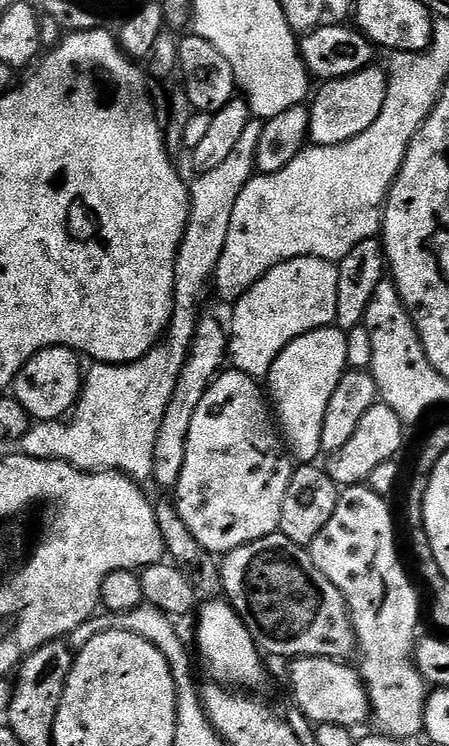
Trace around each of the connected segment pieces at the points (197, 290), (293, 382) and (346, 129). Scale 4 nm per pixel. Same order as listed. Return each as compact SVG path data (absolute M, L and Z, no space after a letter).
M249 120L228 157L215 170L199 173L196 181L191 181L190 214L176 255L174 310L166 335L141 360L129 364L93 363L92 369L87 369L80 398L67 420L33 423L26 435L17 441L16 448L21 455L39 460L66 461L80 471L123 472L137 482L151 479L158 428L182 374L182 366L188 361L201 311L200 299L207 288L209 291L218 258L222 258L226 234L230 234L234 202L238 202L238 194L242 194L256 172L256 150L263 129L263 120Z
M329 326L302 334L278 354L266 377L266 392L279 431L290 449L291 459L300 464L319 461L322 456L322 422L326 418L326 406L330 398L334 398L334 390L338 390L338 382L348 368L346 335L338 329Z
M369 66L349 76L321 83L317 92L315 89L308 108L310 114L308 138L313 145L321 144L333 148L342 142L350 142L350 138L374 126L378 114L382 114L382 102L386 102L388 85L387 71L383 67L376 67Z

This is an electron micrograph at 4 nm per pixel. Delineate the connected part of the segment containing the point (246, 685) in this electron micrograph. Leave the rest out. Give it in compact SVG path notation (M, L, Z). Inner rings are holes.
M227 599L208 600L199 605L196 620L196 644L200 647L200 656L208 667L213 681L235 686L240 690L256 690L264 680L264 660L261 649L244 625L243 618Z

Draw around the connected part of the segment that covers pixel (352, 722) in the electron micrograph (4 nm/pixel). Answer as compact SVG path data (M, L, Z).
M302 656L291 661L292 669L288 672L288 684L292 687L292 700L296 703L296 708L305 716L308 720L313 720L313 725L319 726L321 724L333 724L334 726L342 726L343 728L350 728L353 730L359 729L359 724L369 723L371 714L372 714L372 704L368 701L368 688L364 685L364 680L360 676L359 671L355 667L352 668L348 665L348 662L345 662L340 658L333 658L330 656Z

